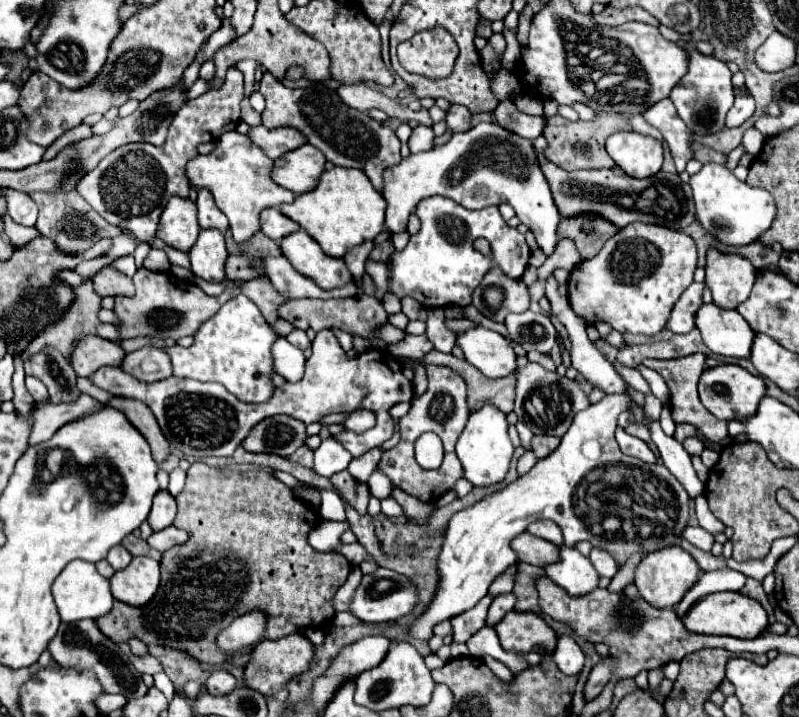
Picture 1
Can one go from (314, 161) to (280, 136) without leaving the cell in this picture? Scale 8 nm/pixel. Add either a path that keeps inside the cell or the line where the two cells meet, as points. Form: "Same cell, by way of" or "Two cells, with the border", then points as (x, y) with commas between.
Two cells, with the border (274, 160), (280, 159), (289, 151), (298, 149), (301, 145), (306, 145), (307, 141)

